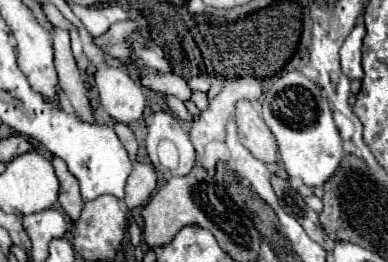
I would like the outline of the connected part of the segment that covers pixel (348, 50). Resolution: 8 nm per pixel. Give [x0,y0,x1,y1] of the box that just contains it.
[341,20,365,80]

